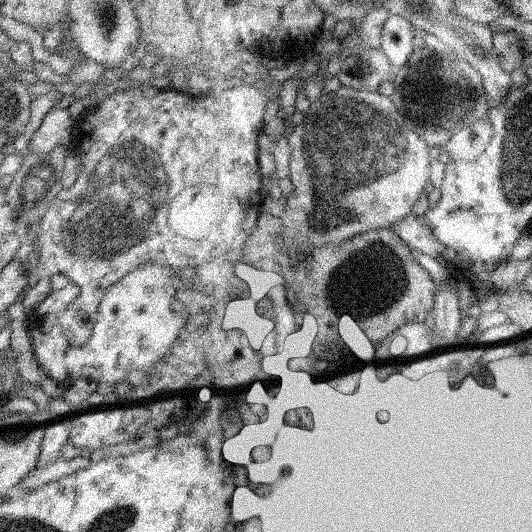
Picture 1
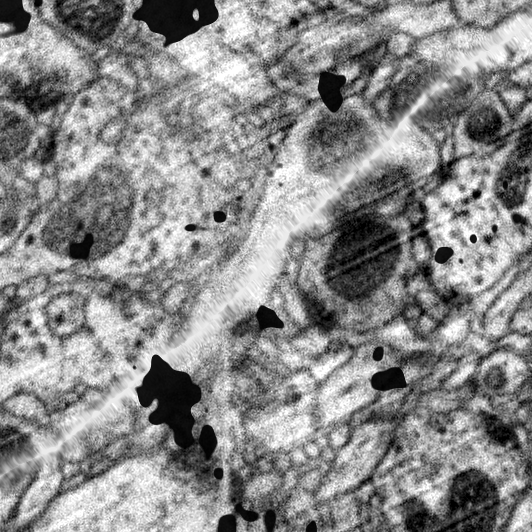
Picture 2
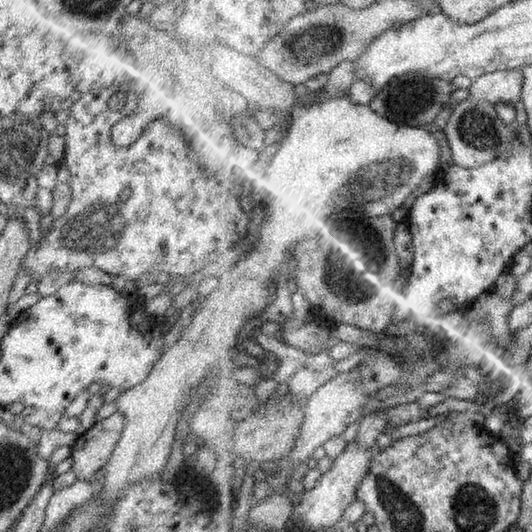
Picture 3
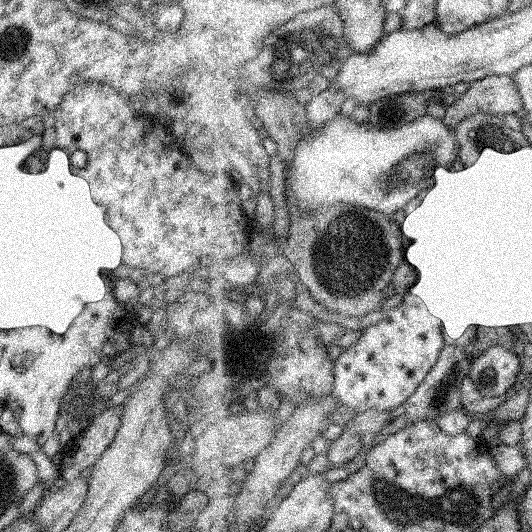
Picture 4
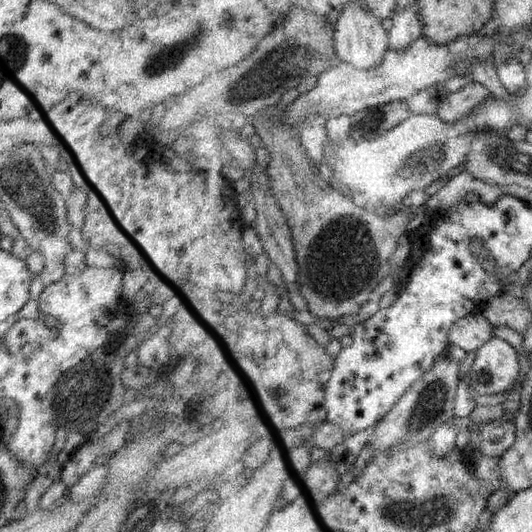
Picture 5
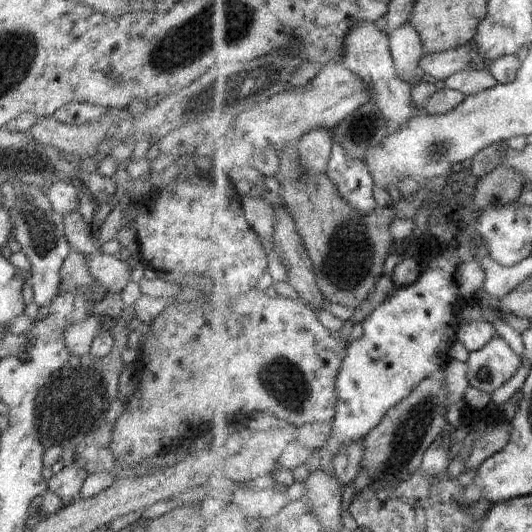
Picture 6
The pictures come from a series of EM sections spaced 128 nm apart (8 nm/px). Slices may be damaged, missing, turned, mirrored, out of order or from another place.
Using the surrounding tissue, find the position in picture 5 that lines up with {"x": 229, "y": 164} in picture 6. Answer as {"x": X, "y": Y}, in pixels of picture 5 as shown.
{"x": 223, "y": 168}

